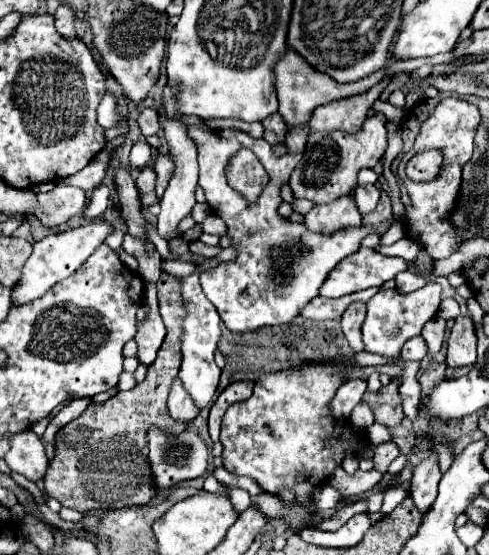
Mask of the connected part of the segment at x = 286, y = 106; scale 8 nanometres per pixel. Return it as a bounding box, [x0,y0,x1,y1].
[274,47,386,129]

